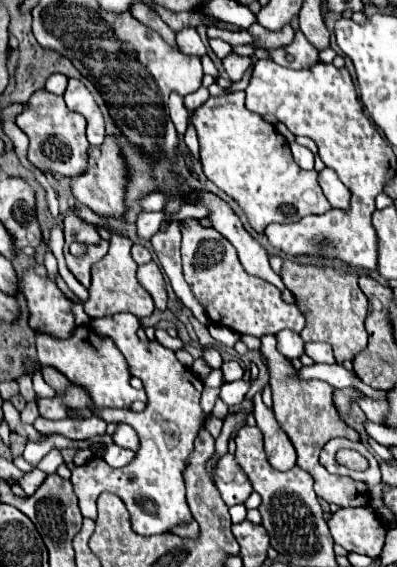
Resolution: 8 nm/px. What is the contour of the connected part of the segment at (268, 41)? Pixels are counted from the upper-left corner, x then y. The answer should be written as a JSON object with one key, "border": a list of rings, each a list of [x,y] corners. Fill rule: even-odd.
{"border":[[[253,24],[249,28],[249,32],[255,36],[257,46],[263,46],[263,48],[281,48],[281,46],[287,46],[293,40],[293,34],[295,34],[295,30],[293,30],[291,24],[287,24],[279,32],[269,32],[269,30]]]}

